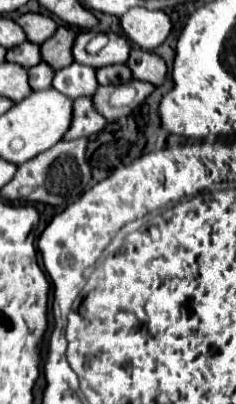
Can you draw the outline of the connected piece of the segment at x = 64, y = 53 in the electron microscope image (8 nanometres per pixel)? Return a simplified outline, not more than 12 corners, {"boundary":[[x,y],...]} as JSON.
{"boundary":[[59,25],[41,45],[43,61],[53,69],[73,63],[77,33]]}

